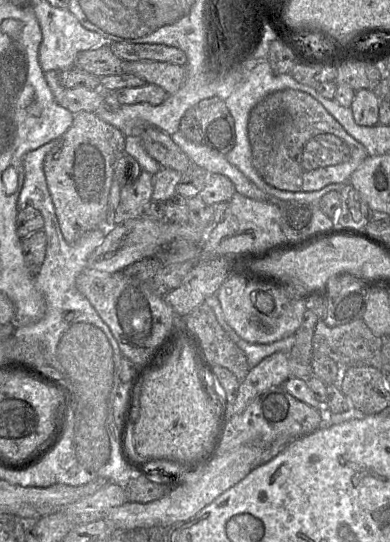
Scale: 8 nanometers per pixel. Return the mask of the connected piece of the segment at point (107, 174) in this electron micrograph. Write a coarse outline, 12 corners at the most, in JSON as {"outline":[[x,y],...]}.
{"outline":[[74,115],[44,159],[62,235],[110,227],[126,136]]}

